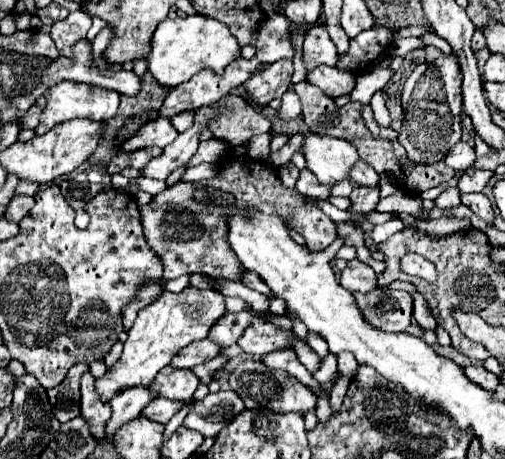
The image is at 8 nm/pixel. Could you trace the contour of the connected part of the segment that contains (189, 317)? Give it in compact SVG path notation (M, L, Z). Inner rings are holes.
M185 288L179 294L163 292L153 304L143 308L129 330L129 338L123 344L121 358L109 368L101 378L95 380L97 392L103 402L111 402L111 398L119 390L127 390L133 386L149 386L157 372L165 368L171 358L187 344L195 340L203 340L209 328L225 314L223 294L215 290L199 290L199 288Z

